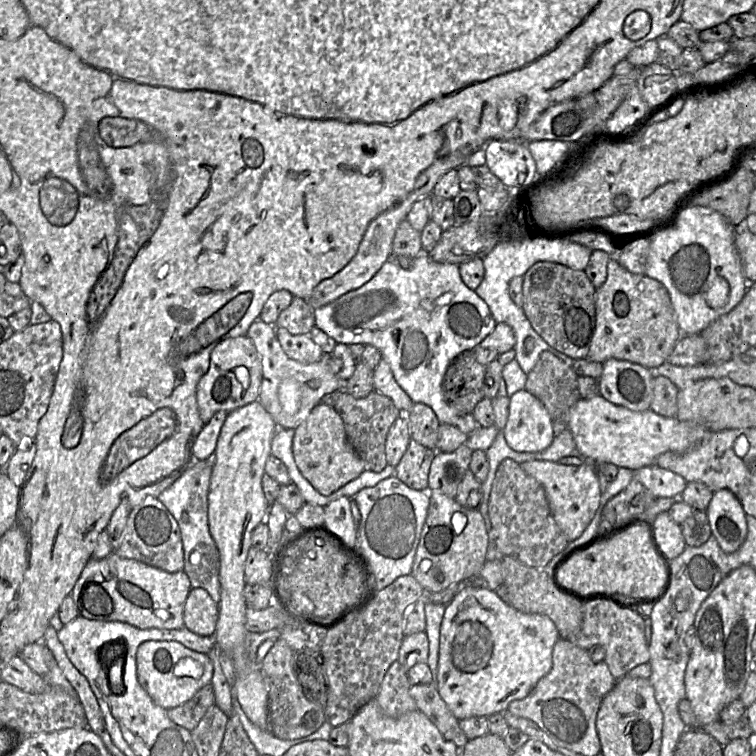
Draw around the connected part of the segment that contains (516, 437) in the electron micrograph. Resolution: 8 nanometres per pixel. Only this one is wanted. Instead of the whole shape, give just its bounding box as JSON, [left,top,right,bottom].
[503,389,554,452]

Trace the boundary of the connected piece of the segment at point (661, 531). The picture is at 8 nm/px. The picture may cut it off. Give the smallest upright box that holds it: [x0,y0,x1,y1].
[653,511,686,559]

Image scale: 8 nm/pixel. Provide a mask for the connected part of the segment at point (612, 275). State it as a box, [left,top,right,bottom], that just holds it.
[586,257,683,370]

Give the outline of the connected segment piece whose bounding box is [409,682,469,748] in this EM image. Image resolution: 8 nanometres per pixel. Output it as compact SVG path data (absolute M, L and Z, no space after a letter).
M415 684L409 692L418 709L430 719L443 737L454 742L457 747L464 748L469 739L459 727L459 720L441 698L435 684Z

